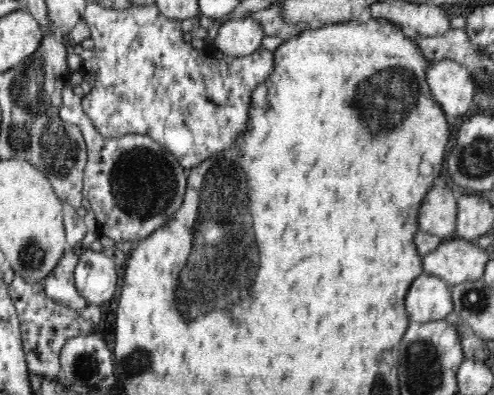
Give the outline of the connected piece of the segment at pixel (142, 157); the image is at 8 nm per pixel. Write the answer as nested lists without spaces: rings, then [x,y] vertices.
[[[64,92],[60,118],[76,125],[87,146],[87,163],[83,176],[83,198],[90,201],[98,221],[98,234],[113,241],[144,240],[175,216],[183,205],[187,189],[187,169],[152,137],[128,133],[106,138],[99,133],[83,111],[80,96]]]

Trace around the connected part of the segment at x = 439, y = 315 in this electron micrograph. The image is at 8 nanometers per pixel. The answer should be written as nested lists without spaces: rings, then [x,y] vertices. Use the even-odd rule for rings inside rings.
[[[422,273],[405,296],[409,320],[417,323],[453,319],[451,286],[440,277]]]

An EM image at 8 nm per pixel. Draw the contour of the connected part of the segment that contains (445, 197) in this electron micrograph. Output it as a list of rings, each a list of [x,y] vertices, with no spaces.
[[[437,176],[421,202],[417,221],[419,229],[439,236],[443,240],[451,239],[456,232],[457,206],[450,184],[444,176]]]

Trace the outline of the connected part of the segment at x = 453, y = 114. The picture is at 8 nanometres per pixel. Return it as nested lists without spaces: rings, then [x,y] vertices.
[[[442,59],[429,62],[425,75],[429,90],[448,118],[448,124],[460,128],[460,122],[470,115],[468,108],[476,92],[472,71],[459,62]]]

